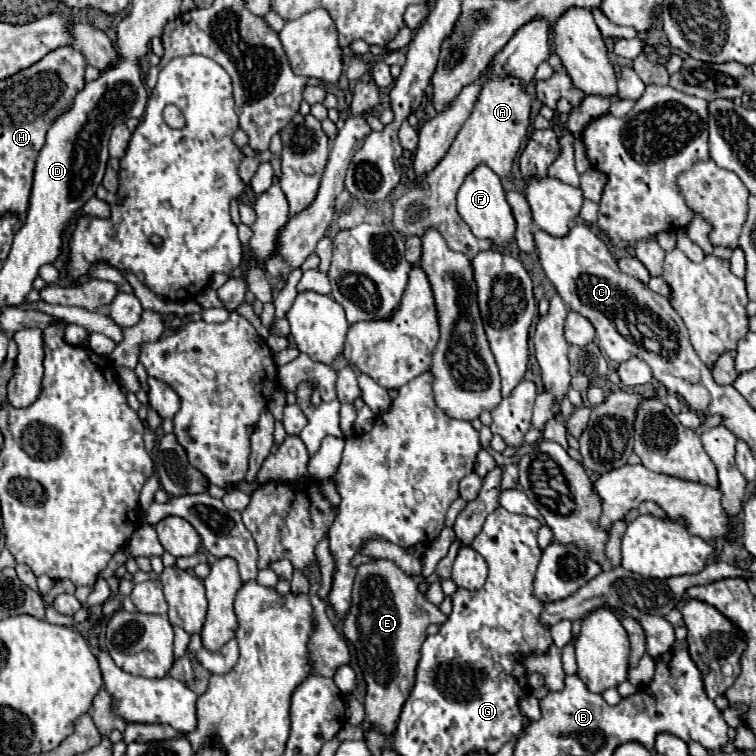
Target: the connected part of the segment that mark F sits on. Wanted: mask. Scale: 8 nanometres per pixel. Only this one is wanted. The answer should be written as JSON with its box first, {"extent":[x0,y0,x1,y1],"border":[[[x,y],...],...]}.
{"extent":[457,164,515,246],"border":[[[479,164],[473,172],[467,174],[457,194],[457,212],[477,238],[489,238],[495,246],[505,246],[513,240],[515,220],[505,200],[505,190],[499,176],[487,164]]]}

